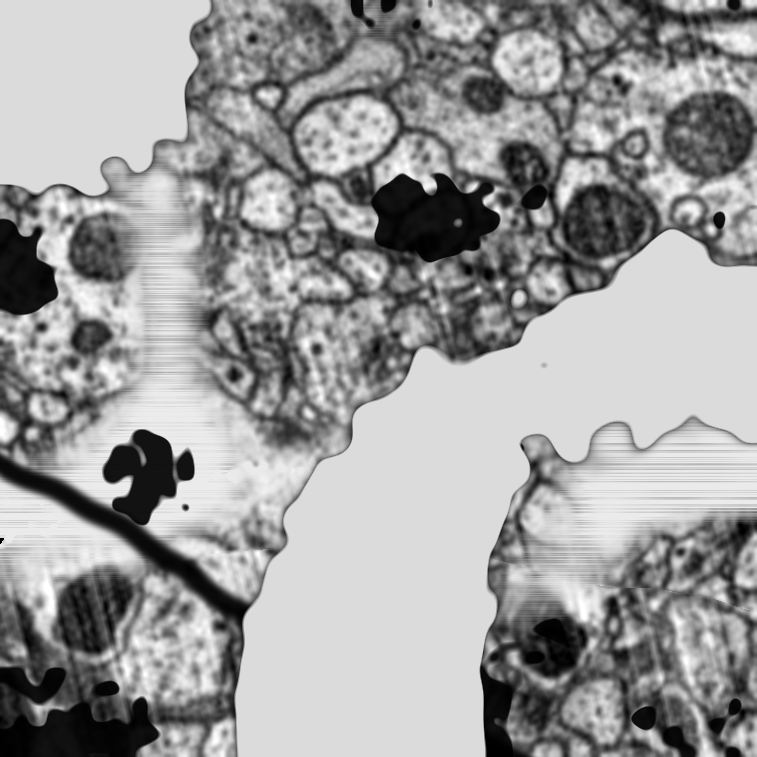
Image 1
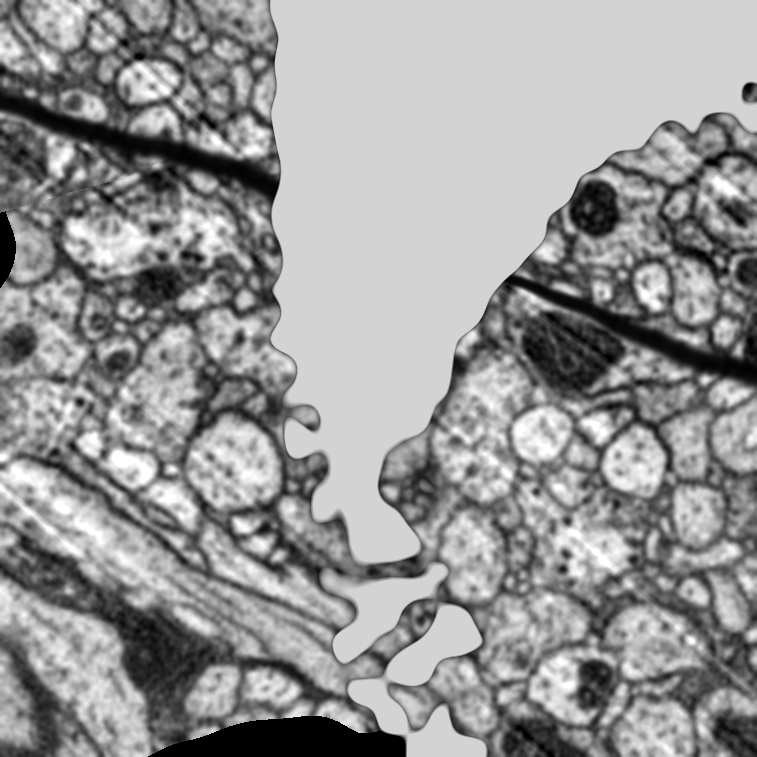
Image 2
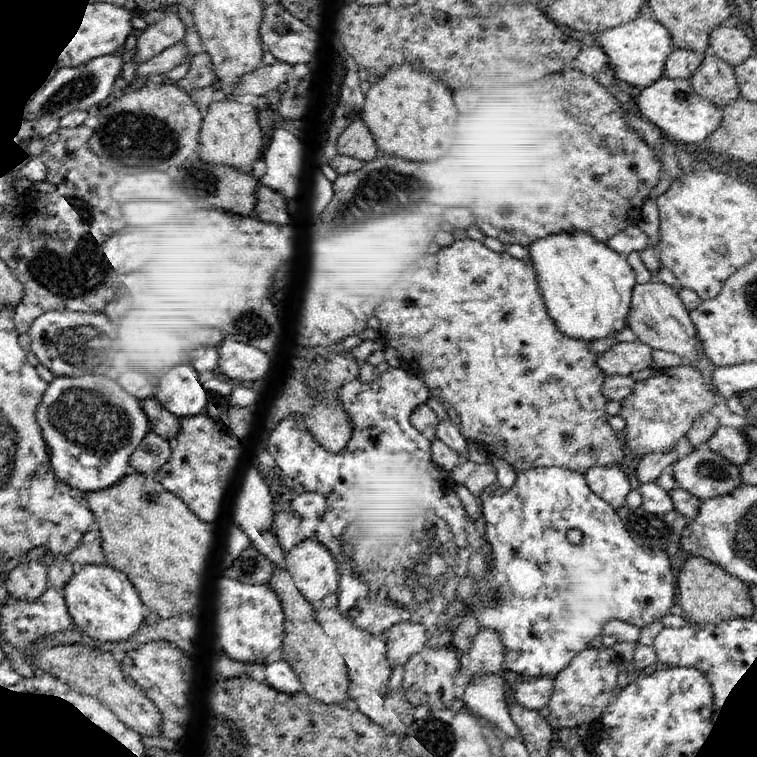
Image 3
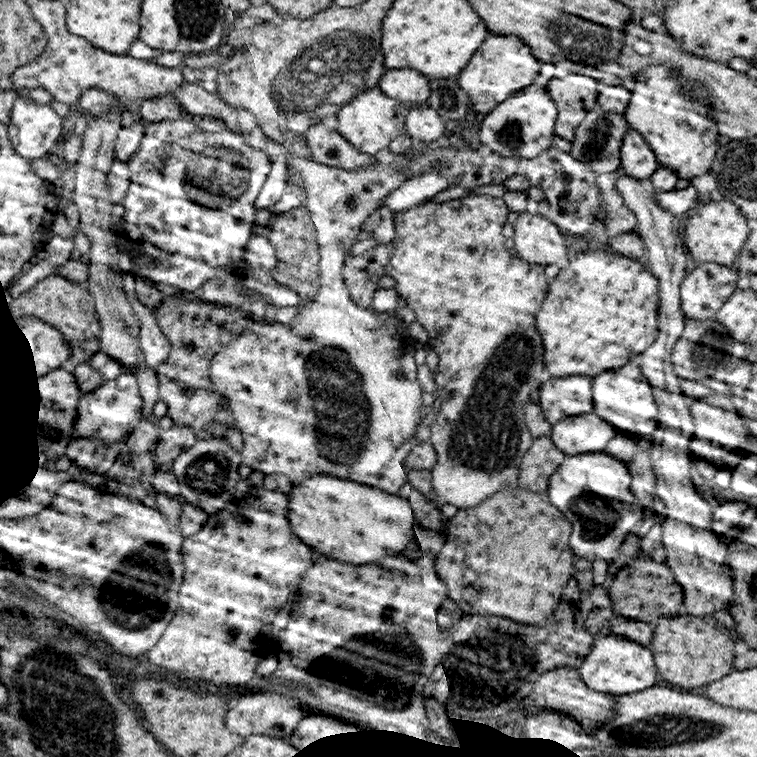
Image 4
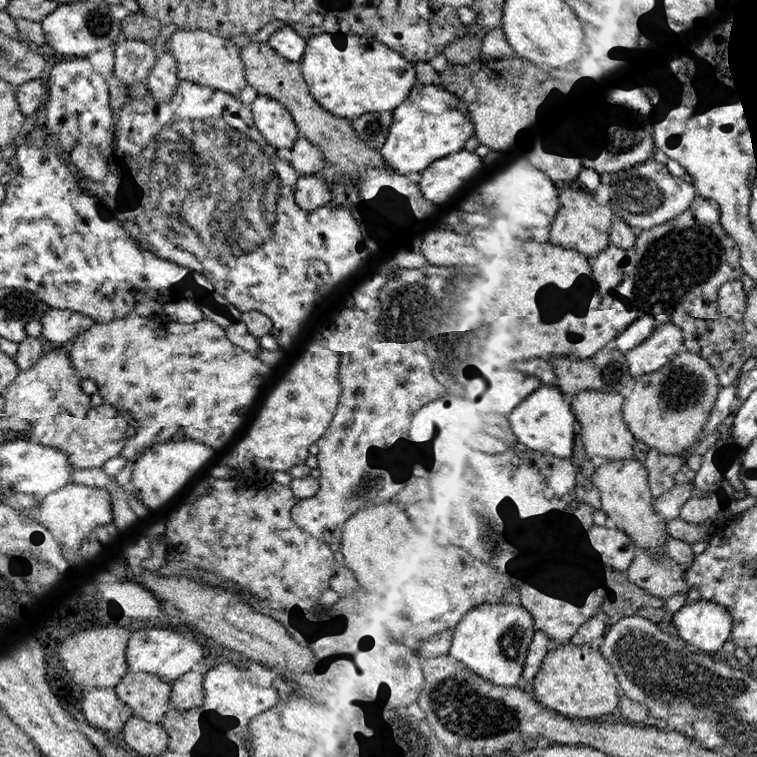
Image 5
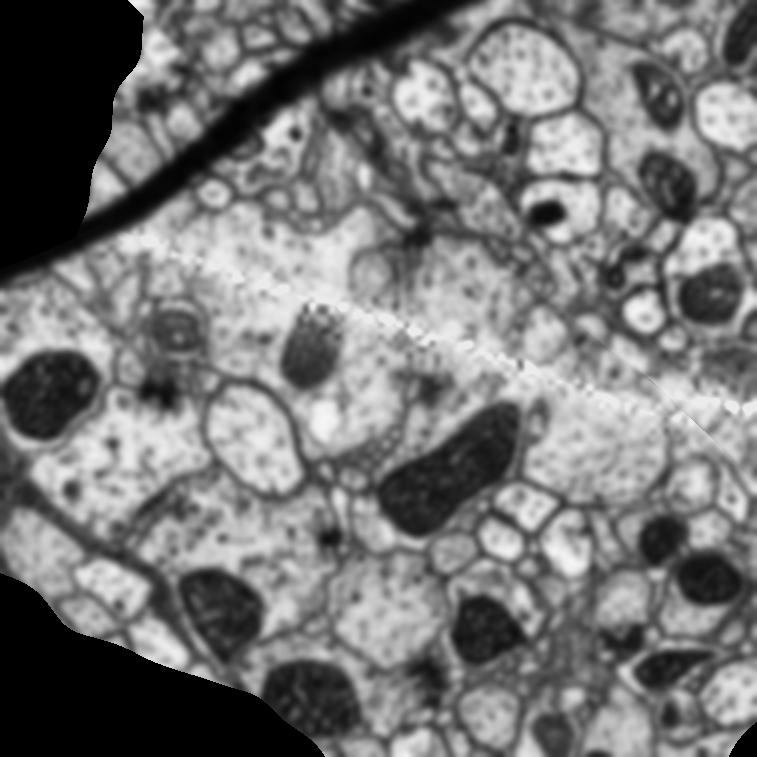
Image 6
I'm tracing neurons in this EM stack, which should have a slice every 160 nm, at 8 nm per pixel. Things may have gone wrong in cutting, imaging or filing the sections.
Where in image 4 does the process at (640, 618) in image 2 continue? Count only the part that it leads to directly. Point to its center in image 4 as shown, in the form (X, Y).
(645, 591)

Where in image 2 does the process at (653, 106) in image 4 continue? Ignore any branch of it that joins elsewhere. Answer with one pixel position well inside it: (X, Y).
(737, 202)

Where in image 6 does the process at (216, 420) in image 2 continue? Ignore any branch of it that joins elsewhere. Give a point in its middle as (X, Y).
(250, 432)

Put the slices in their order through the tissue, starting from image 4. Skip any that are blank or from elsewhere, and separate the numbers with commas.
4, 6, 1, 3, 5, 2

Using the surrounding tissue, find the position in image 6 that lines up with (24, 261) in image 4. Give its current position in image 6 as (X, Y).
(121, 102)

